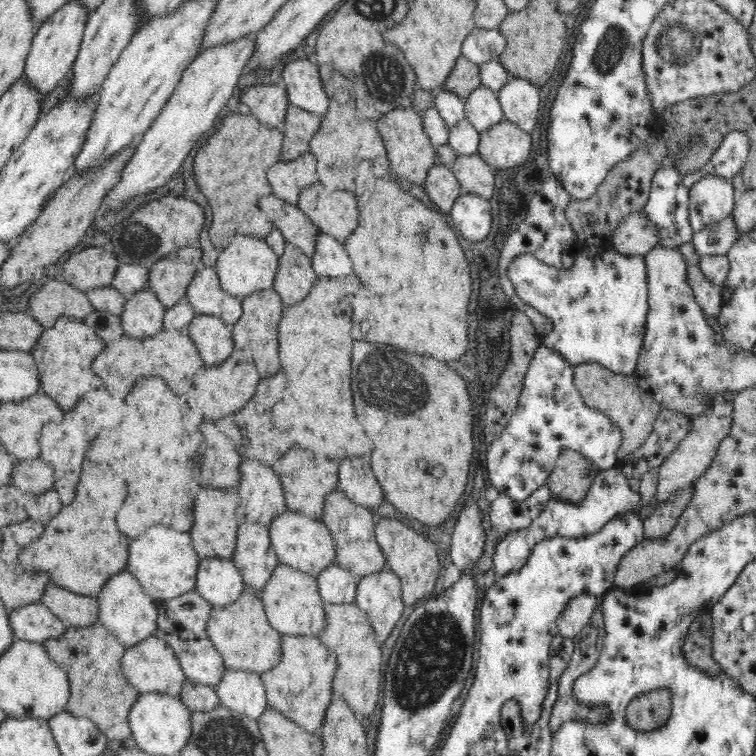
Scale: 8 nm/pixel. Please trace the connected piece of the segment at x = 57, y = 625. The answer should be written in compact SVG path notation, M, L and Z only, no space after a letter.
M42 601L8 610L8 622L16 639L41 645L48 638L58 638L68 627Z

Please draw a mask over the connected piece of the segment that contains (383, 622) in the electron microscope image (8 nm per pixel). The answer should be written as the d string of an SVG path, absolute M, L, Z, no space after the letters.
M388 568L364 575L357 580L355 602L358 608L367 614L368 620L375 630L376 638L380 643L384 643L392 634L398 620L402 618L405 604L403 603L401 592L400 579Z

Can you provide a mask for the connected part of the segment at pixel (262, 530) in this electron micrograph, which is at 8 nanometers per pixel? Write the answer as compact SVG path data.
M258 523L239 524L232 560L247 589L259 593L280 564L270 542L269 527Z

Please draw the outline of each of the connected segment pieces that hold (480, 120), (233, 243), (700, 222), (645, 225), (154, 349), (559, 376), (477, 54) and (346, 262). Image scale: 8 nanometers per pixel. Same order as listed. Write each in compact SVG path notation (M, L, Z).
M485 87L476 88L464 99L465 117L480 133L504 120L497 93Z
M234 234L227 245L219 249L215 264L220 286L230 295L243 299L256 291L272 289L278 270L279 256L265 240L246 234Z
M718 175L704 177L689 189L690 225L693 232L714 225L733 214L732 180Z
M643 210L630 214L614 231L608 247L624 256L644 257L657 247L656 226L646 218Z
M164 328L158 334L152 334L150 338L132 338L124 335L122 338L104 342L104 350L100 350L96 358L92 358L92 371L104 380L106 388L110 388L108 392L122 394L122 396L128 394L126 388L132 388L132 382L136 378L150 376L150 374L164 378L164 382L168 382L168 386L172 386L176 394L184 394L192 386L194 374L205 366L194 341L186 336L186 331Z
M540 344L536 348L536 354L532 357L523 386L519 394L517 409L512 414L507 428L495 442L488 446L488 452L486 452L488 454L486 456L488 478L492 487L498 489L501 495L508 495L512 500L520 502L547 485L548 476L554 470L556 459L566 449L574 450L586 457L601 470L615 467L623 438L622 432L611 419L600 411L591 409L583 401L575 385L573 365L563 355Z
M475 27L462 42L462 55L470 62L480 65L492 60L498 61L506 46L506 37L499 29Z
M318 234L314 254L312 254L312 268L319 276L336 277L342 274L352 274L352 260L348 258L344 246L329 234Z

